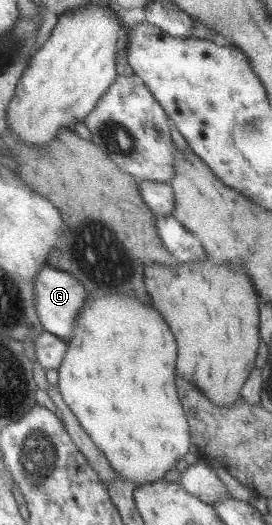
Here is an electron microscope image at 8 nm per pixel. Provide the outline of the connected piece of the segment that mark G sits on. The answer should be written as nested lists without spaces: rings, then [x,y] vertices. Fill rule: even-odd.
[[[43,265],[43,268],[33,279],[33,292],[33,307],[43,329],[58,337],[61,341],[69,341],[73,333],[75,318],[77,318],[79,310],[83,308],[83,304],[89,296],[88,291],[69,273]]]

